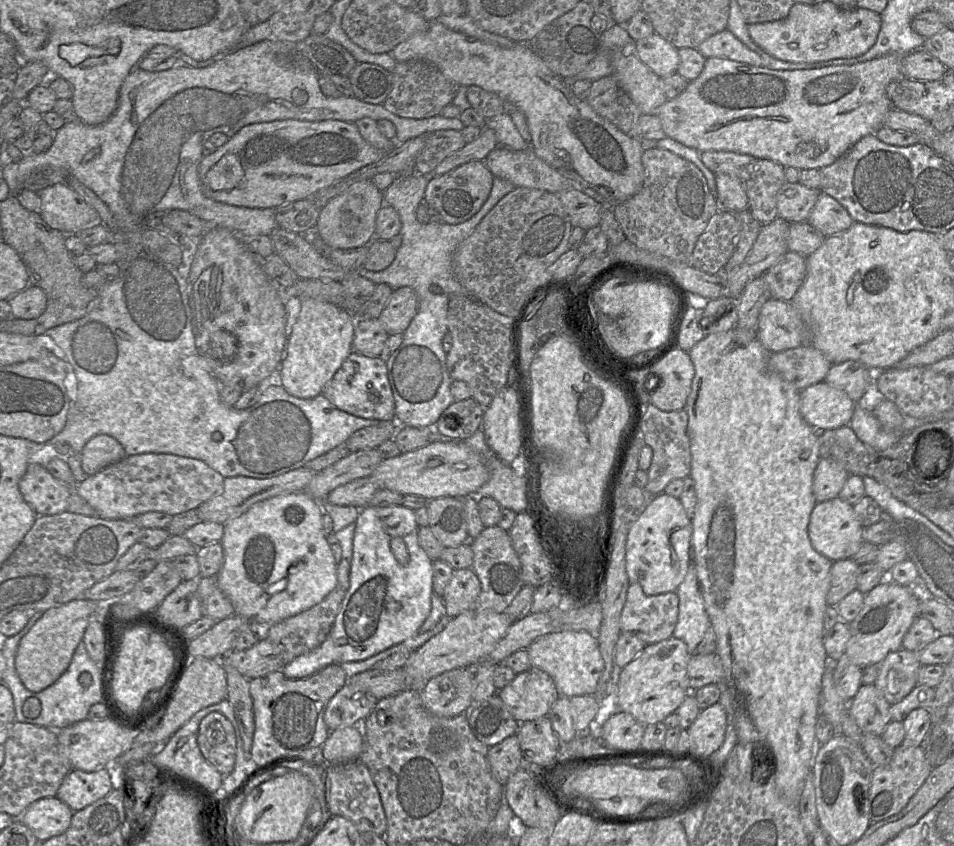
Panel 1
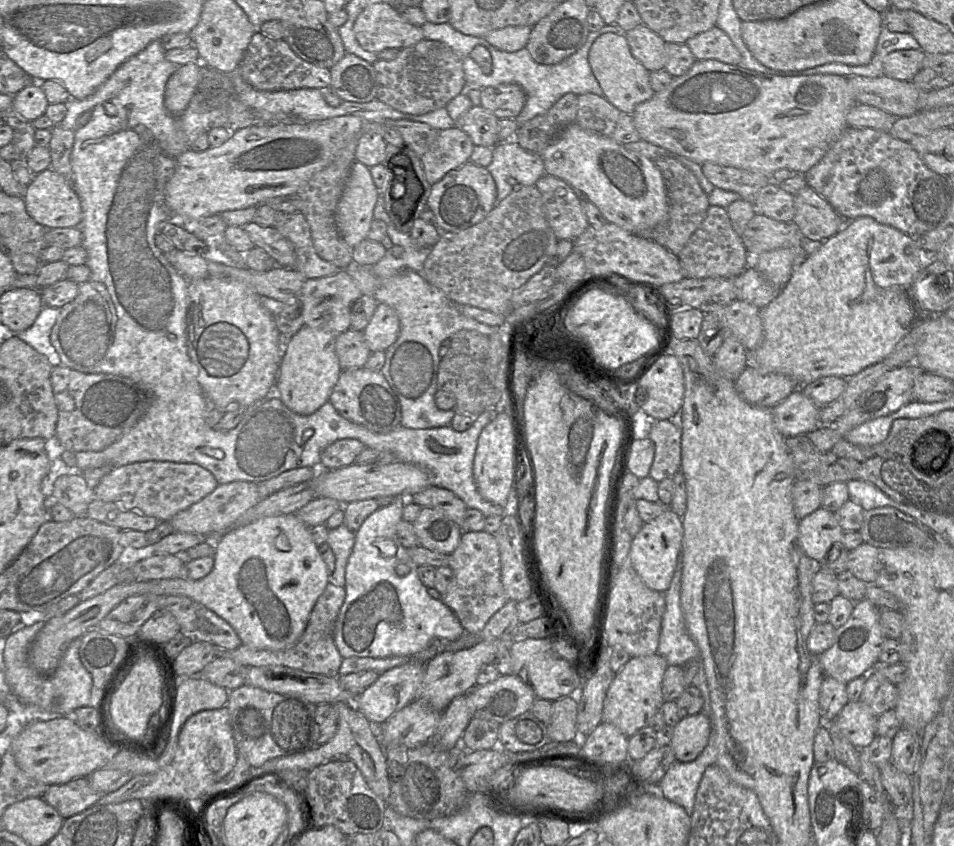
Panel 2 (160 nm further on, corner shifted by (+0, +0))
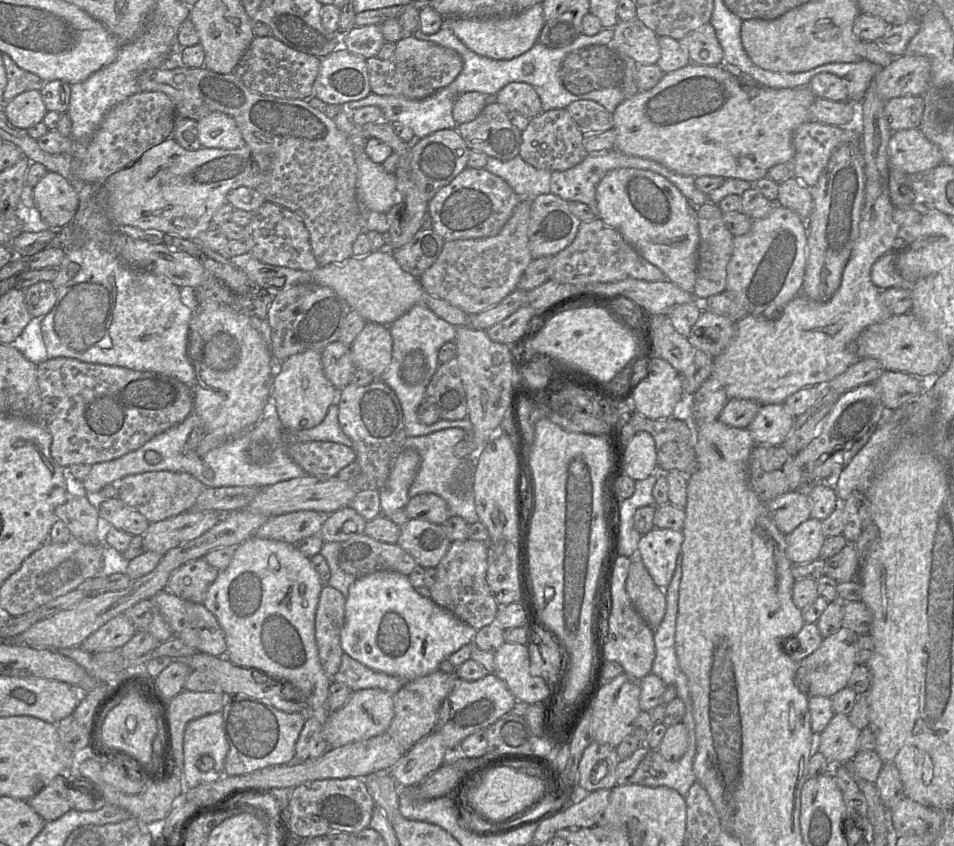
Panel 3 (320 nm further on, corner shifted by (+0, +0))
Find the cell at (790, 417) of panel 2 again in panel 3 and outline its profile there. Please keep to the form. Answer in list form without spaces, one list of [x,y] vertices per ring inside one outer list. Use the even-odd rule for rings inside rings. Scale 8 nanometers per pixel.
[[[781,404],[761,405],[758,413],[748,425],[755,445],[781,445],[788,435],[794,417]]]

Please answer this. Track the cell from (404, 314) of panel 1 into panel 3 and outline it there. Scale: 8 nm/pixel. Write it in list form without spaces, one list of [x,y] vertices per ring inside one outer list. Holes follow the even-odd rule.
[[[367,322],[351,345],[355,369],[364,369],[381,379],[391,363],[393,339],[389,326]]]

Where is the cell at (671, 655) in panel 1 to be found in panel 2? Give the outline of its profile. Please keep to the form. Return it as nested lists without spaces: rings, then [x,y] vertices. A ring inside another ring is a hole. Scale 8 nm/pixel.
[[[658,653],[631,657],[615,674],[607,691],[603,721],[615,725],[627,737],[649,726],[650,721],[657,712],[661,711],[665,702],[662,694],[662,680],[668,666],[665,658]]]

